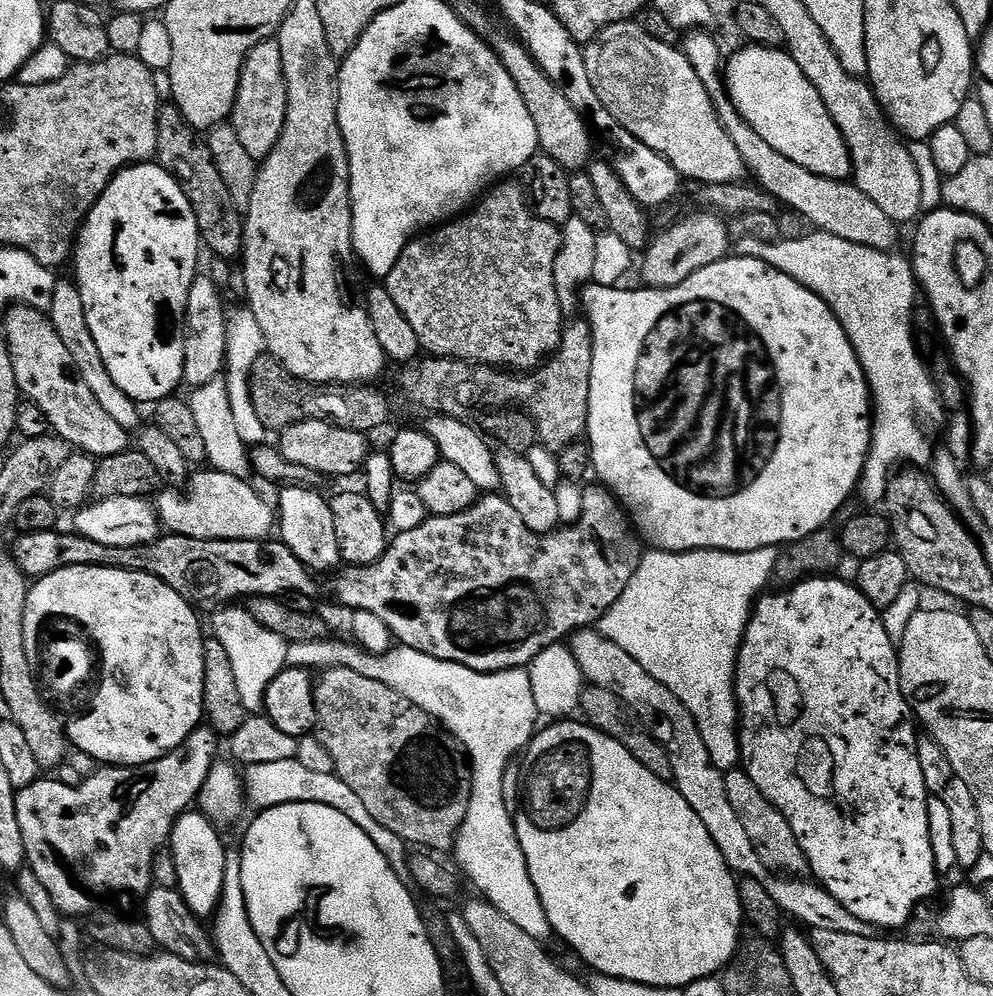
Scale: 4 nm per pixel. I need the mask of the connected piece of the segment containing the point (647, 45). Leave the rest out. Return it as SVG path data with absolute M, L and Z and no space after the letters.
M625 22L609 24L596 39L583 45L582 51L586 74L590 78L590 86L594 86L594 94L598 94L598 102L602 102L602 106L610 110L612 117L626 130L630 130L634 138L671 162L685 181L697 180L700 186L707 186L738 184L745 179L746 169L742 156L738 154L734 142L730 142L730 136L726 134L694 66L690 66L679 47L651 37L636 22Z

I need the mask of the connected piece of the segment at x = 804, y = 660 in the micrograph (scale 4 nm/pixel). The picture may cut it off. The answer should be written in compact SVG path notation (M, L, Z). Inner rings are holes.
M821 574L776 591L780 592L769 591L755 601L736 659L739 763L754 782L754 786L758 786L758 790L762 790L767 800L784 815L786 822L790 822L790 830L794 830L794 838L798 838L798 846L802 846L802 854L806 854L808 859L811 875L816 875L813 876L815 883L825 888L834 898L838 898L838 902L842 902L842 906L846 906L846 910L850 910L854 918L862 918L862 922L872 924L877 930L900 928L911 918L912 911L923 900L928 900L935 894L938 873L930 842L930 793L924 781L922 766L916 757L918 728L900 689L900 657L897 645L890 638L890 634L886 634L881 609L874 607L859 592L855 583Z

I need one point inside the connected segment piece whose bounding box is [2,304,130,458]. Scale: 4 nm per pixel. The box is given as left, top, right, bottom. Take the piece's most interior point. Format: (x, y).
(43, 369)

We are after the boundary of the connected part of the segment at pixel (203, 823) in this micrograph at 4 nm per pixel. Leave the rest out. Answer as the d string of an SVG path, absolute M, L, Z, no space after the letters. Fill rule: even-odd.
M189 810L176 819L170 837L170 851L174 866L178 870L176 888L184 905L195 916L211 917L220 906L220 895L224 892L226 874L226 844L220 841L217 825L213 824L203 812Z

